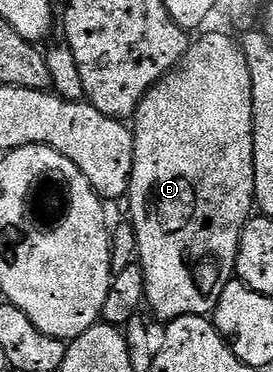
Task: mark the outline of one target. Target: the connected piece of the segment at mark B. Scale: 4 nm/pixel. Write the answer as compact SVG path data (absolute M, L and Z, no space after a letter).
M209 32L190 43L185 57L175 68L161 79L160 84L151 88L137 107L135 119L131 124L133 134L133 173L129 183L128 219L132 221L137 239L137 255L145 279L144 303L161 322L168 322L184 316L209 316L219 302L219 294L234 279L237 270L237 251L239 238L246 222L254 215L255 201L255 158L253 157L253 87L251 86L251 70L247 66L245 52L240 43L232 40L225 32Z

